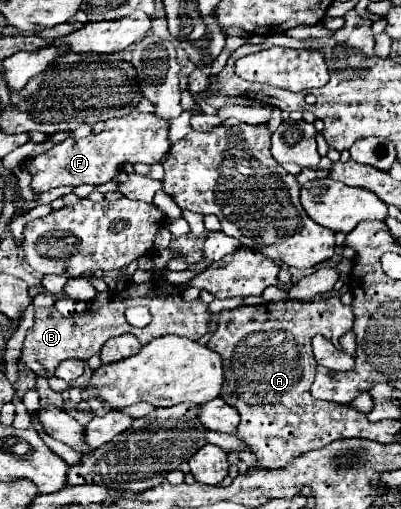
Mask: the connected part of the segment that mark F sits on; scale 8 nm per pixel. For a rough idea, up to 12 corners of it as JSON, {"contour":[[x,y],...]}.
{"contour":[[131,112],[113,130],[31,158],[31,188],[105,184],[123,164],[155,164],[169,122]]}

